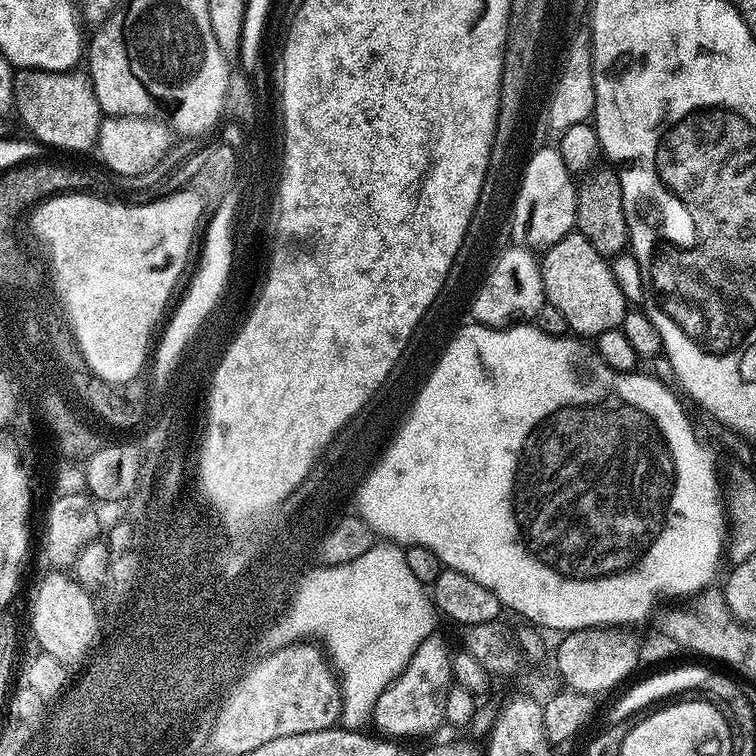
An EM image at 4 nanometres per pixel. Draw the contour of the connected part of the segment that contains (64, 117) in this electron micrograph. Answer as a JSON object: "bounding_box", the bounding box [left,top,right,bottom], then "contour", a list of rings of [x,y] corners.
{"bounding_box":[14,70,102,152],"contour":[[[20,70],[14,76],[14,112],[29,128],[40,144],[49,148],[65,148],[68,152],[84,152],[96,143],[102,113],[95,88],[87,71],[37,72]]]}

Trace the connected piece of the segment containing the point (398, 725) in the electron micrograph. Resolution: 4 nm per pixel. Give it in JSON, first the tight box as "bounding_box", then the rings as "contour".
{"bounding_box":[372,634,454,738],"contour":[[[433,634],[425,638],[422,646],[418,646],[418,650],[414,650],[414,658],[410,658],[406,670],[402,670],[398,679],[376,699],[376,706],[372,711],[372,720],[384,731],[381,733],[392,738],[396,738],[394,736],[424,736],[427,732],[432,732],[436,727],[441,727],[444,724],[446,698],[448,692],[454,687],[453,659],[453,653],[448,653],[448,644],[440,637],[440,634]]]}

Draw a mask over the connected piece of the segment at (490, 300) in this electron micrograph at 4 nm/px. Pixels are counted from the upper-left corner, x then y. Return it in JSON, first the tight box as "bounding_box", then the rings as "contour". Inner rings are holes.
{"bounding_box":[471,246,545,328],"contour":[[[508,246],[487,269],[482,283],[475,289],[471,319],[487,328],[506,328],[521,322],[535,321],[538,310],[545,304],[544,283],[540,273],[540,260],[529,249]]]}

